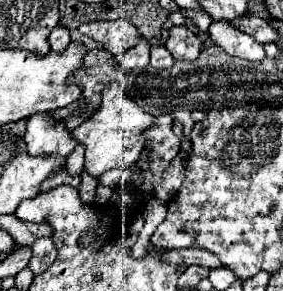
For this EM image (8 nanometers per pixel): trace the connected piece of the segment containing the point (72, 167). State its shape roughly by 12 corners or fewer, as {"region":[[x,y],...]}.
{"region":[[78,144],[68,157],[66,170],[80,175],[84,166],[85,147]]}

